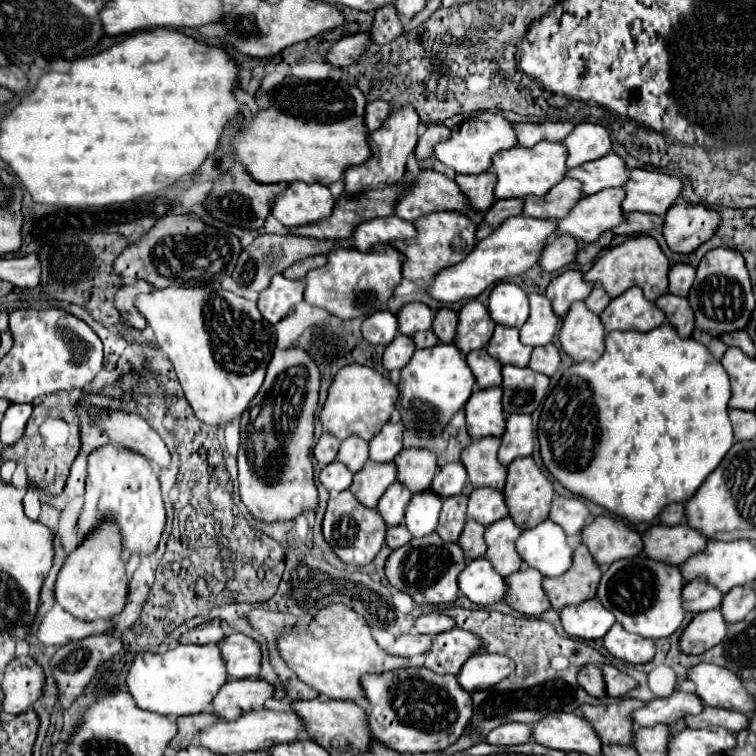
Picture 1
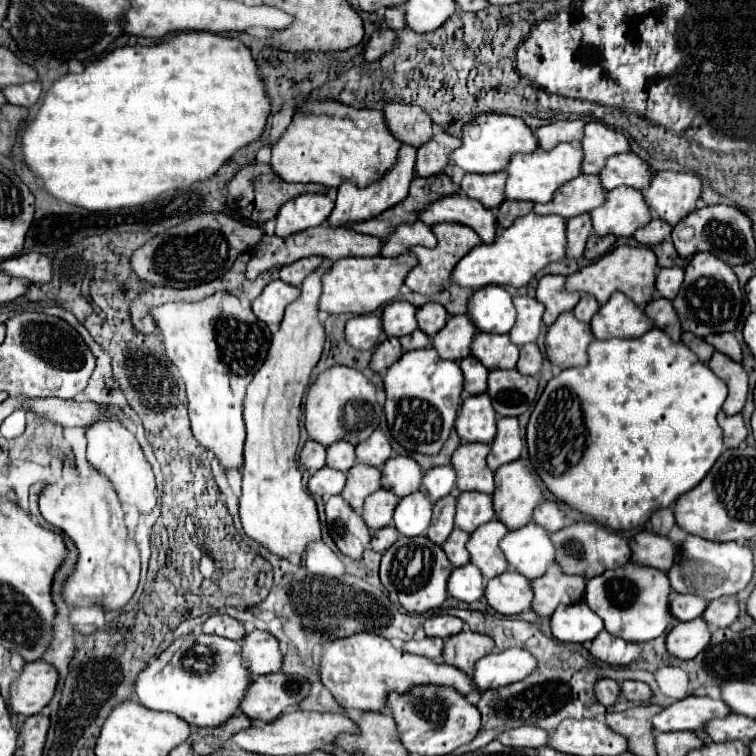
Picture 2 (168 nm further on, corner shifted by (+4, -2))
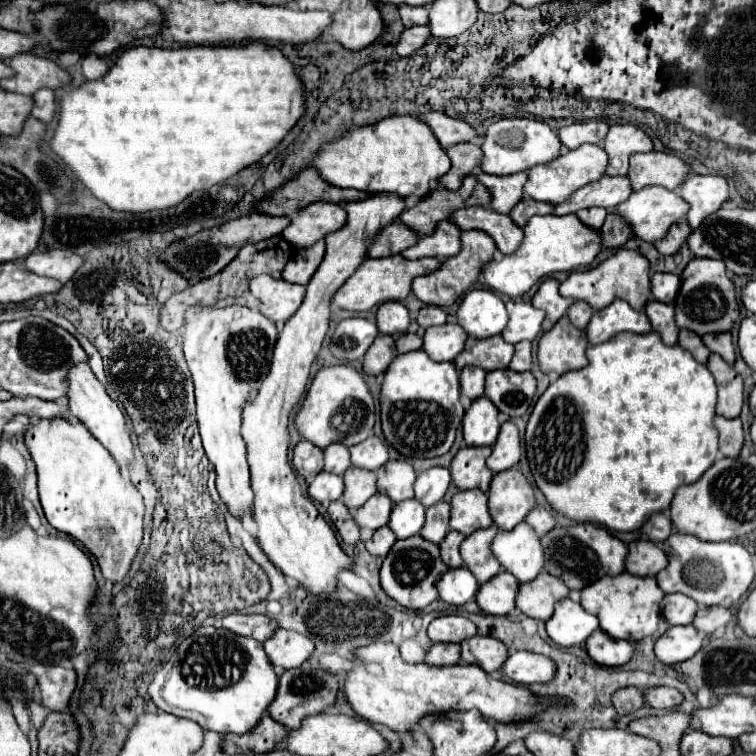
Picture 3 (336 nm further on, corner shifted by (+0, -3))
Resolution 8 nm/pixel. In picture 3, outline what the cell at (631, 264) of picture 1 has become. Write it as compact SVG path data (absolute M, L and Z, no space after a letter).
M618 250L604 262L600 262L596 268L590 270L578 270L572 272L562 284L560 294L574 300L588 302L594 310L602 310L604 306L610 306L616 298L626 300L634 310L642 310L646 302L650 300L650 262L646 256L642 256L636 250Z

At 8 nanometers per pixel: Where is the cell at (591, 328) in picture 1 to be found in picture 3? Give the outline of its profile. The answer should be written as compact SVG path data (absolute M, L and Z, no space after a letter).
M568 316L560 318L552 330L544 332L538 342L538 362L544 374L564 374L588 366L588 338L576 328Z

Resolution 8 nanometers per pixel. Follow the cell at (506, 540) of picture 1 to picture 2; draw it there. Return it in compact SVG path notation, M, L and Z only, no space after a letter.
M492 519L480 525L468 539L466 549L470 553L470 563L480 569L484 579L492 579L506 571L508 563L498 547L498 541L508 533L508 529L498 521Z

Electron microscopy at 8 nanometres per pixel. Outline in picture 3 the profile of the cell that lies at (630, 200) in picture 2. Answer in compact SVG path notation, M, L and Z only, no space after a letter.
M644 186L642 190L632 192L632 196L626 202L612 208L612 214L620 216L632 228L634 236L644 242L660 240L674 222L686 216L686 212L688 212L688 204L676 192L670 192L660 186Z

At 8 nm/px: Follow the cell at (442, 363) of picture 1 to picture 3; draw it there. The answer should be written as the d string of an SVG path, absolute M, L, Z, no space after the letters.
M424 350L400 354L384 374L380 390L382 430L386 440L406 458L434 458L452 448L462 422L460 378L452 362L434 362Z

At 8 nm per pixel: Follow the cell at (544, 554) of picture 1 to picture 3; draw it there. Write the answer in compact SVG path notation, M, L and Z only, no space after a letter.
M522 522L514 530L500 530L492 542L492 552L520 582L534 580L544 568L544 548L540 544L540 536L532 532L530 524Z

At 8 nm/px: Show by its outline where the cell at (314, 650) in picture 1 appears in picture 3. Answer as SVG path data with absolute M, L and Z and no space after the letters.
M372 642L368 646L362 646L354 650L356 664L348 670L346 682L344 682L344 698L352 706L352 710L364 718L370 724L384 724L392 728L394 732L408 734L410 728L416 726L416 722L426 714L442 714L448 710L480 710L484 718L496 720L496 722L516 722L526 720L530 716L536 716L542 706L536 702L536 696L526 692L524 688L516 684L508 684L504 680L496 680L490 674L486 674L476 664L452 664L452 666L430 666L430 664L408 664L400 658L400 652L396 644L392 642Z

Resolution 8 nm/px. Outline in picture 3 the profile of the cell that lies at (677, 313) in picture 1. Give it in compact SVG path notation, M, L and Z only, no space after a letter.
M652 300L646 304L646 316L652 324L652 330L662 336L664 344L674 346L678 342L678 326L674 320L674 308L672 306L658 302L658 300Z

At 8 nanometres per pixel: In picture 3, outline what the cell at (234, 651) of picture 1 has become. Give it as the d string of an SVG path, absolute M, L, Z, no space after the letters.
M278 628L274 636L264 642L264 650L270 664L280 674L290 668L298 668L312 654L314 642L298 632Z

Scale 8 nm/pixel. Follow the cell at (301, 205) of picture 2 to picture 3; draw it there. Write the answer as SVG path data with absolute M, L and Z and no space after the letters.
M316 202L316 204L310 204L308 208L302 208L290 220L282 236L294 246L308 248L316 244L320 238L324 238L326 234L340 230L344 222L346 222L346 212L342 206Z

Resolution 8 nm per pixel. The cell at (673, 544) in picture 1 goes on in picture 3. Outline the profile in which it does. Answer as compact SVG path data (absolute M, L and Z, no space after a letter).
M638 540L628 546L626 570L634 576L656 576L668 566L668 554L652 540Z

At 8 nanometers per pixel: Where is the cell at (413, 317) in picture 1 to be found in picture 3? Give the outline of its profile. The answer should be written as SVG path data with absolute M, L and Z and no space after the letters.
M384 302L376 312L376 324L380 334L390 334L390 336L404 334L410 326L408 308L402 302Z

